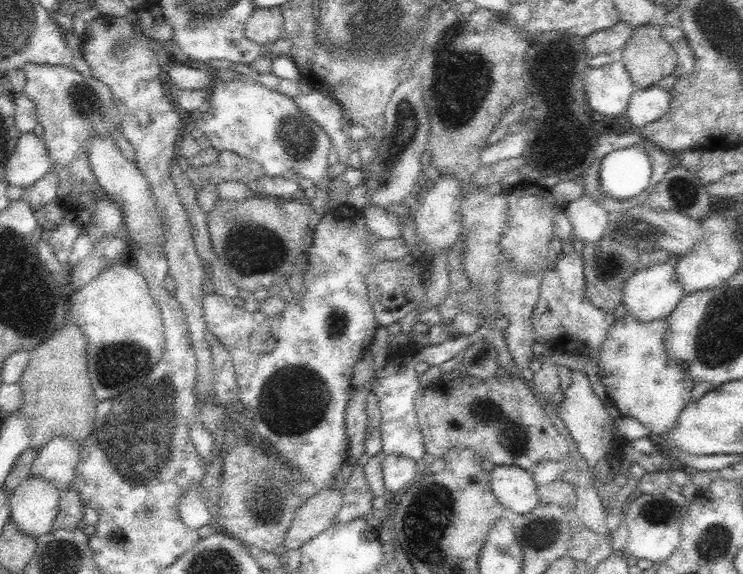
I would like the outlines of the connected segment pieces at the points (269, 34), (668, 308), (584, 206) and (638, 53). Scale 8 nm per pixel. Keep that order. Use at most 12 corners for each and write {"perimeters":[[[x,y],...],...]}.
{"perimeters":[[[279,7],[255,8],[245,24],[248,40],[264,45],[280,38]],[[675,263],[638,269],[622,304],[636,320],[666,318],[686,295]],[[582,194],[566,205],[575,242],[605,236],[609,212]],[[643,24],[617,56],[643,89],[678,71],[662,24]]]}

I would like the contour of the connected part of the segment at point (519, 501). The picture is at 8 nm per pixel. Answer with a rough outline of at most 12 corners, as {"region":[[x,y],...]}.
{"region":[[502,464],[489,471],[494,496],[526,515],[541,503],[530,471]]}

